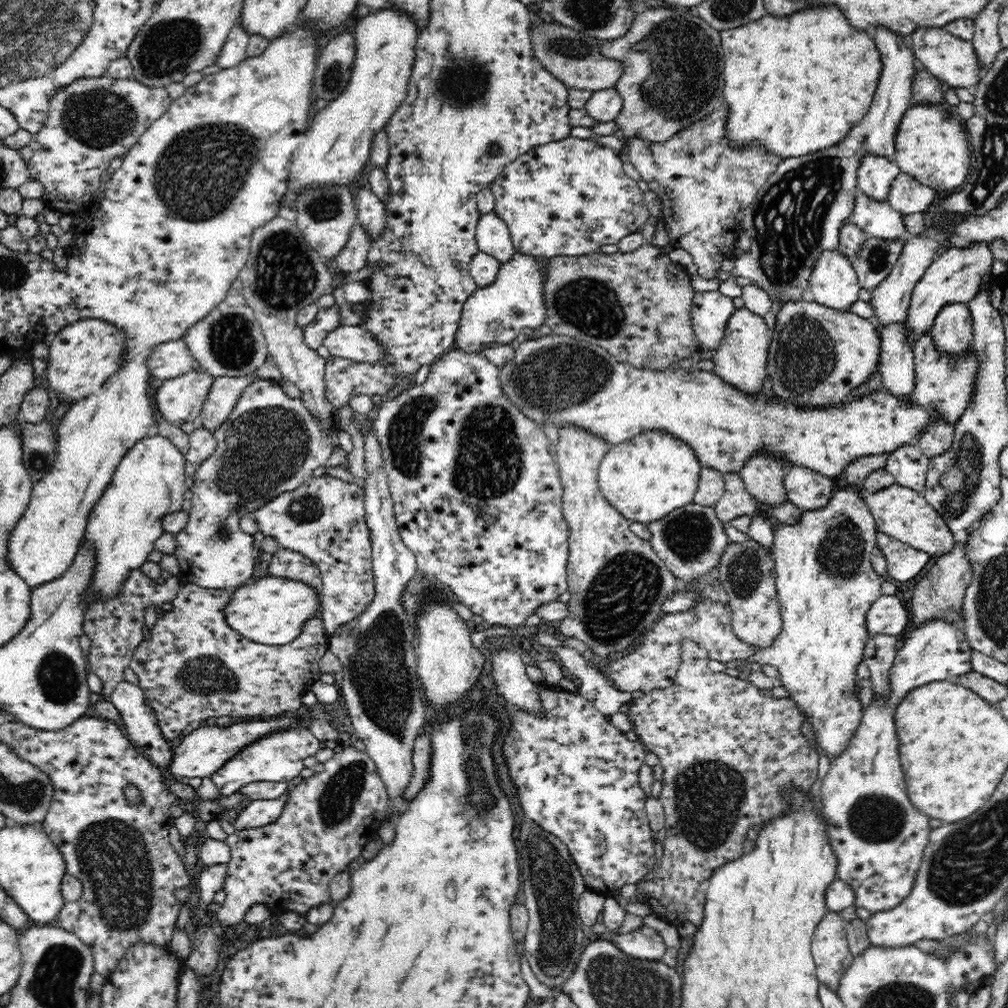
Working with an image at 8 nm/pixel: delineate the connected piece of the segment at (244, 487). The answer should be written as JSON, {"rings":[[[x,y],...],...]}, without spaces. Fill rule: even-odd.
{"rings":[[[258,379],[244,389],[230,416],[213,432],[213,435],[216,439],[216,448],[201,465],[196,466],[193,493],[189,493],[188,495],[192,500],[192,509],[188,513],[188,520],[184,529],[180,530],[174,536],[174,539],[176,539],[176,548],[174,548],[173,554],[177,558],[180,567],[180,572],[177,576],[183,584],[195,584],[207,589],[234,589],[252,581],[252,572],[254,572],[256,558],[258,558],[261,548],[260,543],[254,541],[252,534],[240,528],[240,520],[243,516],[254,514],[254,512],[260,510],[262,506],[266,506],[268,502],[272,502],[279,494],[296,490],[300,484],[313,475],[314,470],[320,468],[320,466],[324,466],[328,462],[335,447],[336,423],[329,424],[328,422],[328,424],[325,424],[325,420],[321,420],[317,414],[313,414],[311,410],[308,410],[308,407],[301,398],[290,398],[278,382]]]}

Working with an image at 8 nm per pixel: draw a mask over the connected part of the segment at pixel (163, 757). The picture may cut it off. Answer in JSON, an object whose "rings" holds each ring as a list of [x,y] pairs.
{"rings":[[[122,681],[116,685],[108,700],[119,711],[119,721],[124,729],[124,734],[134,743],[140,752],[155,765],[165,769],[172,762],[172,745],[161,734],[155,713],[150,709],[145,692],[136,683]]]}

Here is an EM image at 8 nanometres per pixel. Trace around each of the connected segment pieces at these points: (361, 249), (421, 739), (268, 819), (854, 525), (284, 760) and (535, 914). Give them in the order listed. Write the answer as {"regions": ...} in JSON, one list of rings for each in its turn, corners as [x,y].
{"regions":[[[[357,221],[344,250],[334,258],[340,274],[362,270],[367,264],[367,256],[372,244],[372,237],[362,227],[361,222]]],[[[418,736],[413,743],[412,766],[413,774],[410,783],[404,787],[400,797],[402,799],[414,798],[425,783],[429,780],[430,754],[432,754],[431,739],[428,736]]],[[[284,793],[276,800],[253,800],[249,802],[234,819],[234,832],[260,828],[272,824],[282,814],[284,802],[288,800],[288,793]]],[[[840,477],[828,503],[817,510],[804,511],[794,524],[776,524],[773,540],[773,559],[776,592],[783,622],[780,634],[765,649],[756,651],[748,658],[730,660],[726,665],[740,671],[754,662],[772,664],[778,668],[777,681],[784,685],[792,700],[796,701],[804,717],[810,716],[816,731],[816,742],[826,756],[834,759],[848,747],[852,736],[863,718],[860,699],[854,695],[852,686],[856,680],[856,666],[864,656],[869,639],[866,629],[866,614],[875,600],[882,596],[884,578],[872,568],[871,554],[877,547],[877,524],[866,503],[866,492],[862,488],[845,484]]],[[[304,724],[275,730],[275,732],[260,738],[257,742],[246,746],[238,754],[234,754],[210,778],[225,797],[236,794],[242,787],[254,784],[254,782],[284,782],[290,784],[294,778],[300,776],[305,768],[304,758],[314,756],[321,750],[320,742]]],[[[528,817],[520,824],[520,830],[516,830],[516,847],[519,848],[519,867],[524,889],[524,904],[529,912],[529,923],[524,944],[524,955],[528,961],[534,976],[547,987],[560,989],[566,980],[572,976],[581,951],[586,944],[584,942],[584,926],[578,914],[578,899],[580,895],[588,890],[584,877],[580,874],[576,863],[572,860],[568,848],[556,837],[542,827],[538,826]]]]}

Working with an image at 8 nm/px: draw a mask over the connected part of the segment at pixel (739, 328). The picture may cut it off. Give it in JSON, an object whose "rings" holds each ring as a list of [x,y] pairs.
{"rings":[[[746,308],[736,309],[729,318],[720,346],[712,351],[709,369],[728,385],[742,390],[744,394],[756,396],[762,392],[762,384],[767,376],[770,343],[771,330],[766,325],[764,317]]]}

